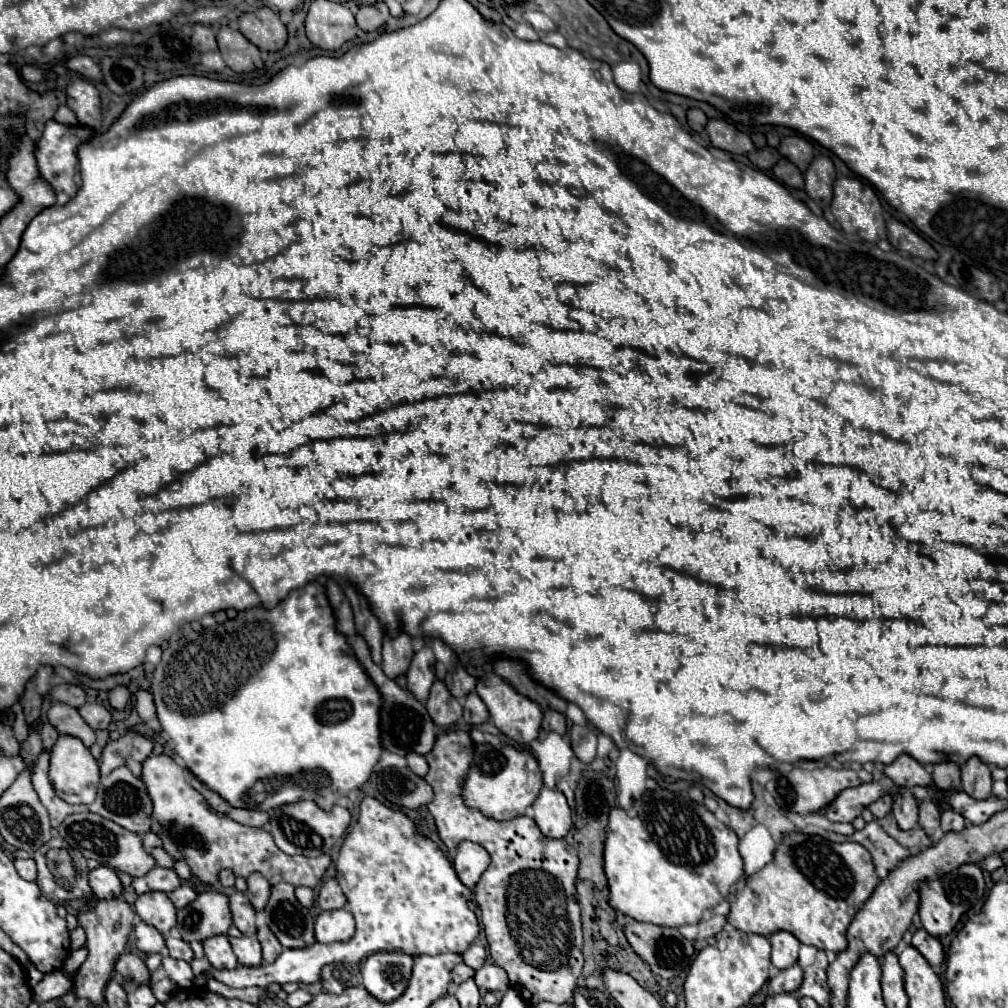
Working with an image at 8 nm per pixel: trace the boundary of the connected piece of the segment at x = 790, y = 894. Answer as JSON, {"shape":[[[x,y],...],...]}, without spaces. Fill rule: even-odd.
{"shape":[[[787,833],[777,841],[777,847],[773,851],[773,861],[767,863],[761,871],[747,877],[745,887],[735,891],[735,899],[731,901],[731,911],[727,915],[727,921],[743,933],[771,935],[775,931],[789,931],[801,943],[809,943],[819,949],[825,951],[831,949],[839,953],[847,947],[845,939],[847,927],[855,919],[857,911],[863,907],[865,899],[869,899],[877,883],[879,877],[873,869],[871,855],[867,853],[867,849],[863,849],[863,845],[855,845],[855,841],[833,843],[819,835]]]}

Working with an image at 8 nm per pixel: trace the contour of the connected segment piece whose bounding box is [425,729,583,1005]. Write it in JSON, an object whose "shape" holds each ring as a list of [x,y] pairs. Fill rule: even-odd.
{"shape":[[[449,729],[445,733],[439,733],[435,749],[431,749],[431,753],[427,753],[425,757],[429,763],[429,773],[425,775],[425,781],[433,787],[435,793],[433,801],[427,807],[435,819],[441,841],[451,851],[467,839],[483,845],[491,855],[491,865],[481,875],[481,881],[475,885],[475,901],[481,909],[481,923],[489,941],[491,957],[507,971],[511,987],[515,987],[521,997],[531,1005],[537,1001],[553,1001],[557,1005],[573,1003],[573,991],[577,987],[577,979],[583,967],[581,919],[579,903],[575,899],[575,877],[579,859],[577,855],[567,851],[563,839],[555,841],[551,837],[543,837],[535,821],[527,815],[519,815],[507,821],[495,821],[479,813],[479,809],[467,809],[467,805],[463,805],[463,781],[467,779],[473,761],[473,747],[475,743],[469,731]]]}

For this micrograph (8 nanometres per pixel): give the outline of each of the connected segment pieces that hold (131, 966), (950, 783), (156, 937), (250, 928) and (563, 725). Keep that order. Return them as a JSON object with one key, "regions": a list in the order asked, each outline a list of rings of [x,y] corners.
{"regions":[[[[129,951],[121,953],[117,957],[115,971],[121,973],[125,979],[133,979],[139,985],[149,983],[149,969],[145,967],[145,963],[135,953],[129,953]]],[[[941,761],[933,765],[933,781],[939,789],[957,791],[961,789],[961,775],[959,765],[955,761]]],[[[137,923],[133,937],[137,941],[137,949],[145,951],[145,953],[159,953],[165,949],[163,945],[163,933],[159,933],[159,929],[155,929],[153,925],[147,923]]],[[[233,889],[233,891],[229,891],[229,897],[231,897],[233,923],[237,925],[237,929],[243,935],[255,935],[257,933],[257,925],[255,925],[257,911],[255,911],[255,907],[249,903],[245,893],[241,893],[241,891]]],[[[547,709],[543,713],[543,729],[557,731],[557,733],[565,735],[567,733],[567,719],[565,719],[565,715],[555,711],[555,709]]]]}

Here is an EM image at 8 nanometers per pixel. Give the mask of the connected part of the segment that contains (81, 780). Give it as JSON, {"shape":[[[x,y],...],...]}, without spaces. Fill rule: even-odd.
{"shape":[[[59,737],[51,749],[49,779],[61,799],[67,803],[91,803],[99,785],[99,765],[91,751],[79,741],[79,737]]]}

